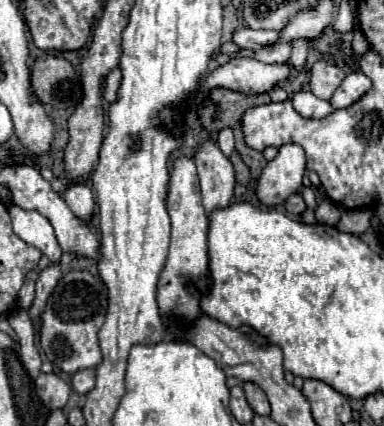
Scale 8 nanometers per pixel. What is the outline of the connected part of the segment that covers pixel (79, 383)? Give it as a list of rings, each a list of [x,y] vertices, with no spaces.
[[[78,370],[76,374],[72,374],[72,388],[78,394],[86,394],[94,388],[94,370]]]

